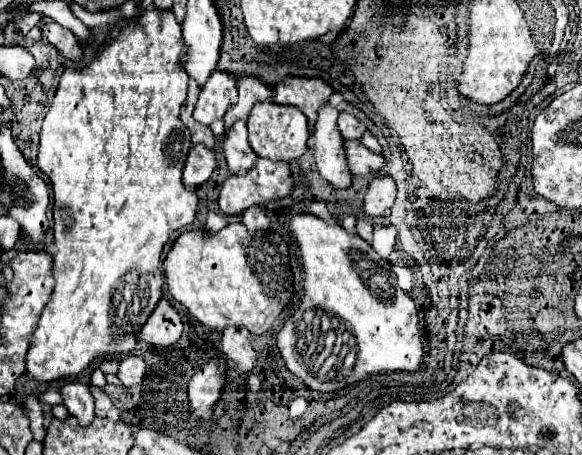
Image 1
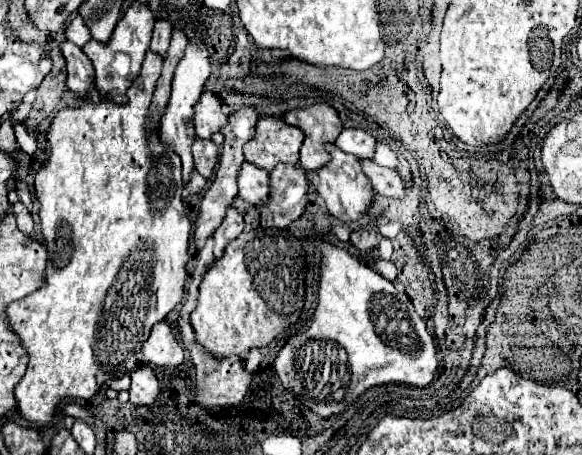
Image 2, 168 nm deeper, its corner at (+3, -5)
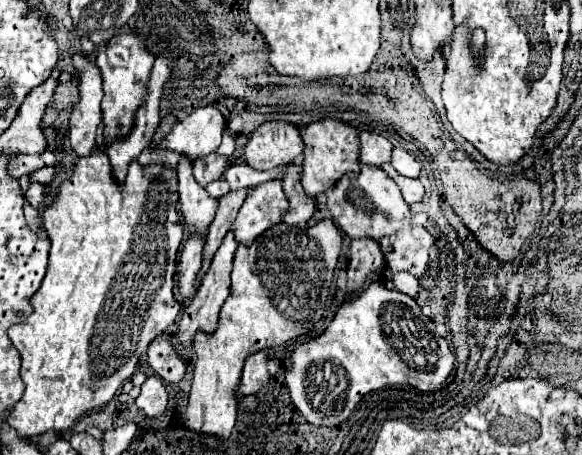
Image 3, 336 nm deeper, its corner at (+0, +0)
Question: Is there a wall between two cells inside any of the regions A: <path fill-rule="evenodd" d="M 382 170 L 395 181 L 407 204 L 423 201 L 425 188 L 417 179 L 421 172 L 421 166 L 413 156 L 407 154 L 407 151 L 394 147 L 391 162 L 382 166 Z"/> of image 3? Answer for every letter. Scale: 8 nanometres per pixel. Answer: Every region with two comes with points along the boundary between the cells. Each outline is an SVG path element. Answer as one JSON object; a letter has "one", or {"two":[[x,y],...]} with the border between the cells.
{"A":{"two":[[389,163],[402,175],[416,179]]}}

